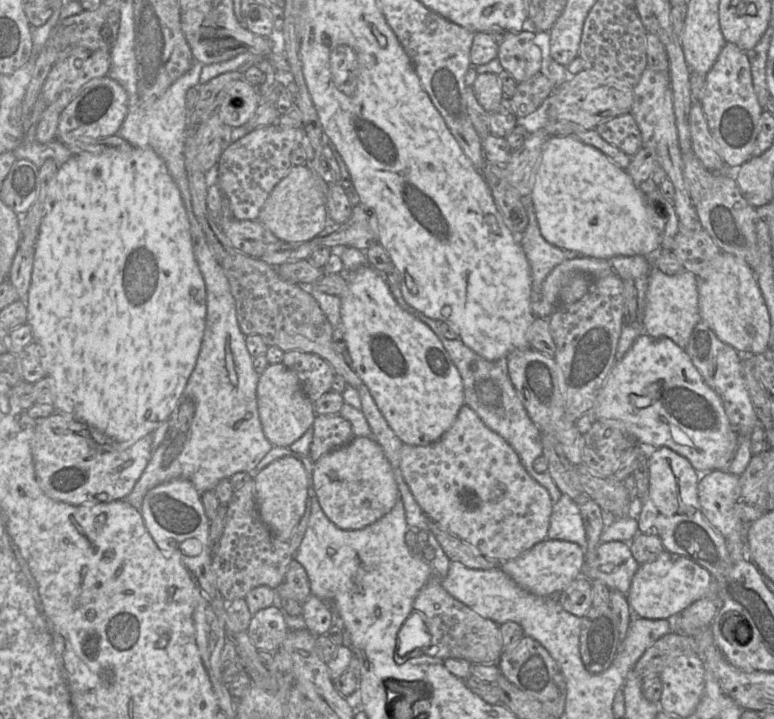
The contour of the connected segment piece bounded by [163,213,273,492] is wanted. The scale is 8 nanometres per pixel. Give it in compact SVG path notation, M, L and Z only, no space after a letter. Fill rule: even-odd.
M191 213L190 215L188 215L188 220L190 223L190 234L191 234L191 239L192 239L192 246L193 246L195 260L202 274L202 277L205 283L205 288L206 288L206 318L205 318L205 328L204 328L202 340L201 340L201 345L200 345L199 353L197 356L196 364L189 378L188 384L184 390L184 396L190 397L194 403L194 416L193 416L192 424L191 424L190 430L185 436L180 452L176 455L175 458L171 460L170 465L165 465L167 469L167 479L163 480L163 483L168 482L172 479L186 479L190 481L199 492L204 492L204 491L209 491L209 490L214 491L216 484L221 479L224 479L224 478L229 479L233 474L237 472L254 473L254 469L256 465L271 450L273 445L265 437L263 430L262 430L262 425L261 425L259 414L258 414L257 397L256 397L256 389L257 389L257 382L258 382L259 374L256 373L255 369L252 366L252 357L250 356L245 345L246 335L242 333L238 325L236 309L235 309L235 301L231 293L228 279L225 276L222 266L219 264L213 251L211 250L207 242L207 239L203 233L202 227L195 217L195 214Z

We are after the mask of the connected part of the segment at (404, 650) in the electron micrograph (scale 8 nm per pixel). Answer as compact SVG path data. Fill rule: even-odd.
M412 612L401 626L398 635L396 653L405 657L415 649L424 648L430 643L430 634L418 612Z

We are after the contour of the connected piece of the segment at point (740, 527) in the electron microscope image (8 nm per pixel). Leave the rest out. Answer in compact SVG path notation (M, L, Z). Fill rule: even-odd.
M726 470L701 473L698 498L705 518L725 539L733 533L740 533L746 542L749 524L743 523L735 511L738 481L739 476Z

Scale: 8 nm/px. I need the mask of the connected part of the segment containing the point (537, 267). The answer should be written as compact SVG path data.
M530 195L522 196L521 203L526 212L528 224L525 231L517 236L530 267L531 308L535 317L543 318L539 312L539 303L542 300L542 285L546 276L558 264L567 259L576 258L580 254L547 242L540 233Z

